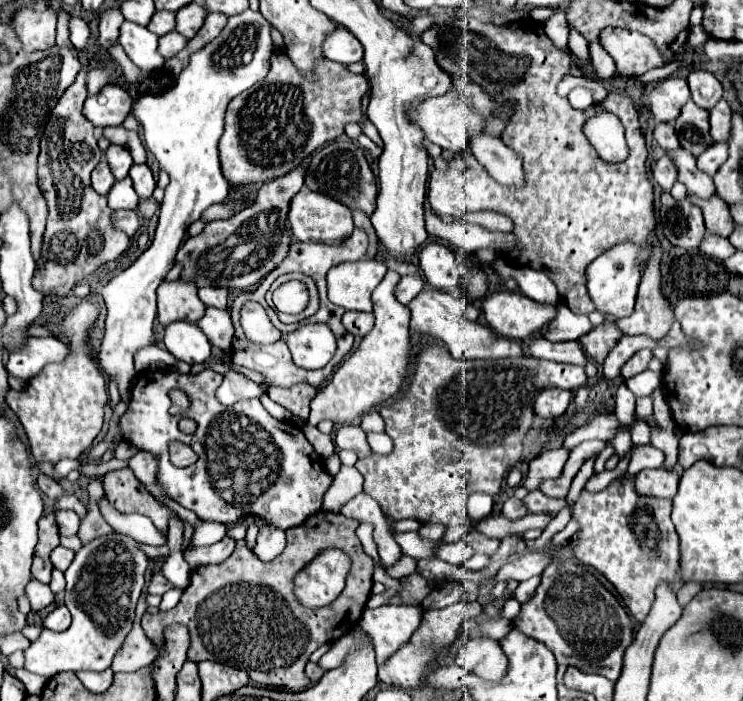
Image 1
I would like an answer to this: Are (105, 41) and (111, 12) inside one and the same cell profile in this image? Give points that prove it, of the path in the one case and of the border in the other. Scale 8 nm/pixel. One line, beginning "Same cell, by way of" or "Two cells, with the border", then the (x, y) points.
Same cell, by way of (103, 40), (110, 30)

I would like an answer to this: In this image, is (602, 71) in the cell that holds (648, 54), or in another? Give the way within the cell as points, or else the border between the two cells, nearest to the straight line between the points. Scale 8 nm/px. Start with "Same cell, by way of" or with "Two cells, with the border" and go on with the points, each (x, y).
Two cells, with the border (598, 39), (600, 45), (604, 48), (604, 51), (606, 51), (606, 53), (610, 55), (610, 57), (612, 57), (612, 59), (614, 60), (617, 73)

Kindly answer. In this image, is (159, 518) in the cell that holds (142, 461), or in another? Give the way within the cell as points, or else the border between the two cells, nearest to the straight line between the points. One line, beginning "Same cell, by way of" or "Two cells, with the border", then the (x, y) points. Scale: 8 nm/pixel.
Two cells, with the border (127, 466), (144, 484), (144, 487), (158, 501), (163, 502)

